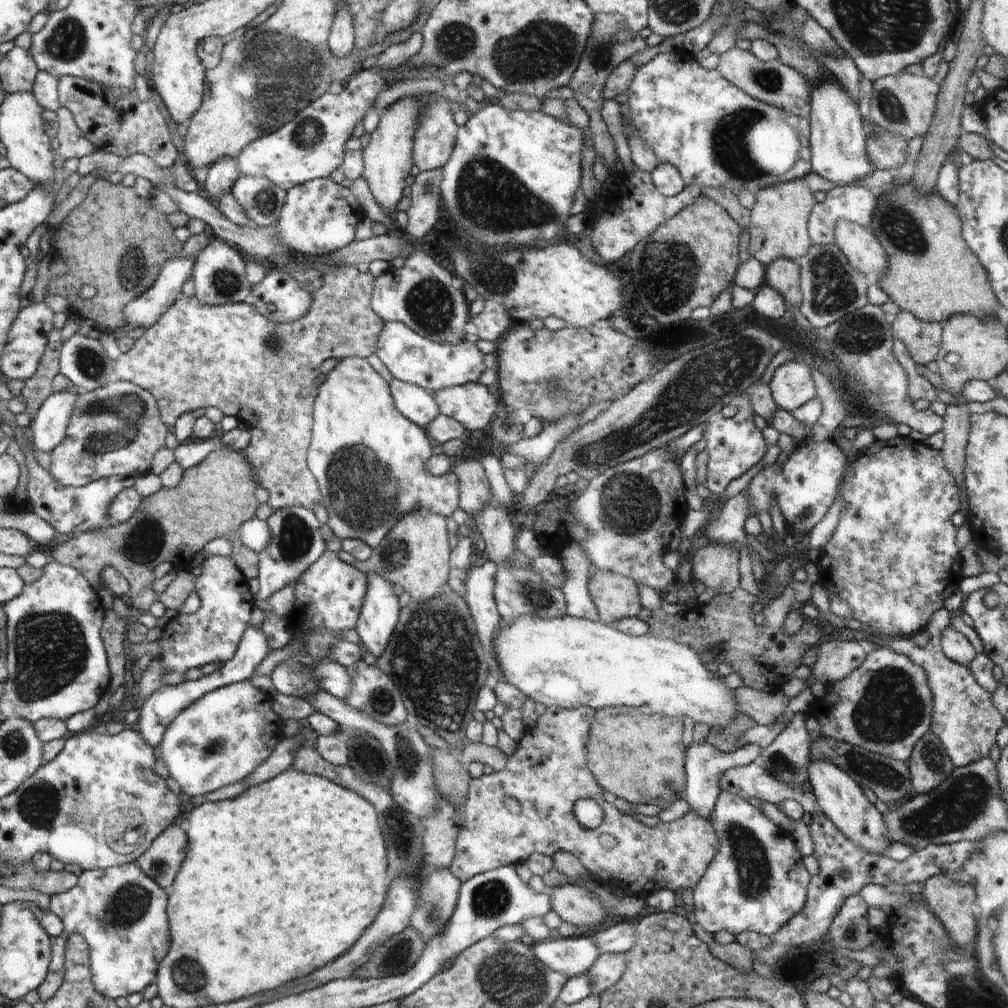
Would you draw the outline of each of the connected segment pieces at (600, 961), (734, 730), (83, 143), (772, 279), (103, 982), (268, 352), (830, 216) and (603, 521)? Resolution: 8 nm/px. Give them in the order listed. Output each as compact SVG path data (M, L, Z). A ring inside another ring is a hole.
M602 953L589 968L593 978L594 992L602 993L615 985L626 972L627 958L624 953Z
M736 713L735 718L725 727L710 727L705 740L716 748L719 748L722 752L731 753L742 748L740 745L740 736L755 725L755 722L749 716Z
M60 107L55 110L58 116L59 131L57 134L59 147L57 154L63 156L65 160L73 156L85 157L98 151L93 144L83 136L78 125L75 123L73 114L68 107Z
M784 257L772 261L766 266L766 284L775 288L785 300L787 310L799 308L802 293L799 283L799 266L795 260Z
M135 863L108 867L104 870L83 871L74 888L62 894L51 896L49 910L63 922L63 930L60 935L50 938L50 971L48 971L44 982L37 988L40 1000L43 1003L49 1001L64 983L66 948L72 935L82 936L89 946L91 984L98 993L115 1000L120 996L127 997L129 994L146 991L147 987L154 982L155 976L158 974L159 964L168 954L168 948L170 948L167 897L168 891L157 881L153 881Z
M331 264L332 270L323 271L324 284L319 290L312 293L315 296L315 302L312 303L311 311L308 311L306 316L300 320L292 321L291 323L276 322L268 320L254 306L244 303L228 303L225 305L207 305L198 297L182 297L180 296L174 304L169 306L169 309L158 319L156 324L147 328L147 330L136 339L134 345L125 354L122 353L117 360L113 362L113 373L116 380L128 381L138 385L140 388L146 389L152 393L152 396L157 400L159 411L162 419L168 428L173 428L177 418L180 418L184 413L194 412L206 406L214 406L225 416L235 416L239 422L248 428L251 434L250 444L245 448L248 460L251 465L256 468L256 478L260 481L262 487L269 492L267 503L275 510L284 507L304 507L313 512L314 507L318 507L321 502L321 494L319 493L318 483L314 475L310 472L307 465L307 450L312 438L312 400L316 396L316 388L312 386L316 374L318 374L318 366L328 360L328 358L341 359L342 357L361 356L363 359L374 354L377 349L377 342L380 331L383 327L383 320L374 312L371 307L371 294L375 285L375 278L370 273L360 272L356 266L349 267L346 265L338 265L338 270L334 270L335 264Z
M838 185L826 192L826 199L821 203L816 203L810 213L807 222L807 231L811 238L812 245L829 245L835 242L835 226L839 220L847 220L861 224L870 230L871 220L875 214L879 190L870 189L863 186Z
M668 446L654 449L645 455L617 464L595 476L588 483L586 490L571 502L569 513L586 530L588 538L579 542L591 560L593 570L602 569L652 587L662 594L676 579L676 573L668 569L662 558L667 552L667 545L676 528L680 528L686 512L685 485L680 470L681 459L668 450Z

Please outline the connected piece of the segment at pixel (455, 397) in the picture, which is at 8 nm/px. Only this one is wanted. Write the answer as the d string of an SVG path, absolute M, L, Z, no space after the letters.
M466 383L432 393L439 412L457 420L475 435L491 424L501 402L481 383Z

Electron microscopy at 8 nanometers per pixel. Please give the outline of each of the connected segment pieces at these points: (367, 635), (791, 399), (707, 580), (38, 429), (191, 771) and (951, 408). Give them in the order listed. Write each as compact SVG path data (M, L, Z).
M366 573L368 592L355 630L364 651L370 650L377 658L382 654L397 625L401 604L392 591L392 583L383 576Z
M788 360L776 367L768 383L777 405L788 412L817 396L811 370L800 360Z
M712 543L691 557L692 575L712 591L731 593L739 584L739 553L732 547Z
M69 388L54 392L39 408L30 424L37 451L50 453L63 442L79 394Z
M250 681L232 683L201 696L194 704L191 704L187 709L184 709L164 731L160 748L157 749L157 752L160 753L165 765L168 767L169 776L178 782L182 790L188 794L188 796L204 796L206 793L215 791L223 786L243 781L249 774L252 774L268 756L270 756L270 753L274 750L274 746L276 746L278 740L282 738L282 718L275 713L272 706L273 696L256 689L252 686Z
M956 404L947 405L942 414L944 446L940 450L946 468L954 475L957 485L964 484L965 450L969 439L969 409L959 408Z

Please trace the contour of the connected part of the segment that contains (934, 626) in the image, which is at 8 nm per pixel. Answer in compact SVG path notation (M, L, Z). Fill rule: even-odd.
M944 607L938 609L934 614L932 614L929 624L926 626L926 629L930 633L930 639L925 646L922 646L922 648L915 645L911 639L901 640L900 638L895 637L892 640L890 638L881 638L878 634L876 634L876 636L867 636L866 640L870 641L874 647L890 649L895 653L902 652L913 663L916 663L925 670L927 681L933 696L933 713L931 716L930 730L935 732L936 736L940 738L945 751L952 759L953 765L955 767L963 767L979 758L989 756L990 748L992 748L992 745L995 743L998 730L1005 725L1005 718L995 707L991 694L976 682L976 679L970 672L968 666L955 663L943 653L943 650L941 649L941 634L946 627L951 626L950 616L951 614Z

